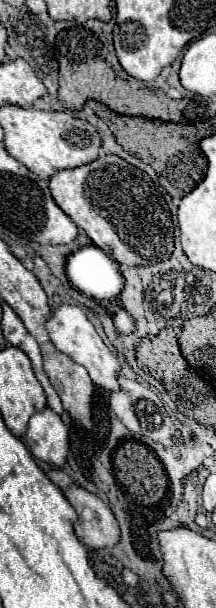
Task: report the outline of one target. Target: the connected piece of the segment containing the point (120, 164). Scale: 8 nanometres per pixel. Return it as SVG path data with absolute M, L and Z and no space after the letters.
M100 156L86 166L60 170L48 184L54 202L118 264L150 266L172 256L174 224L164 196L144 170L120 156Z

